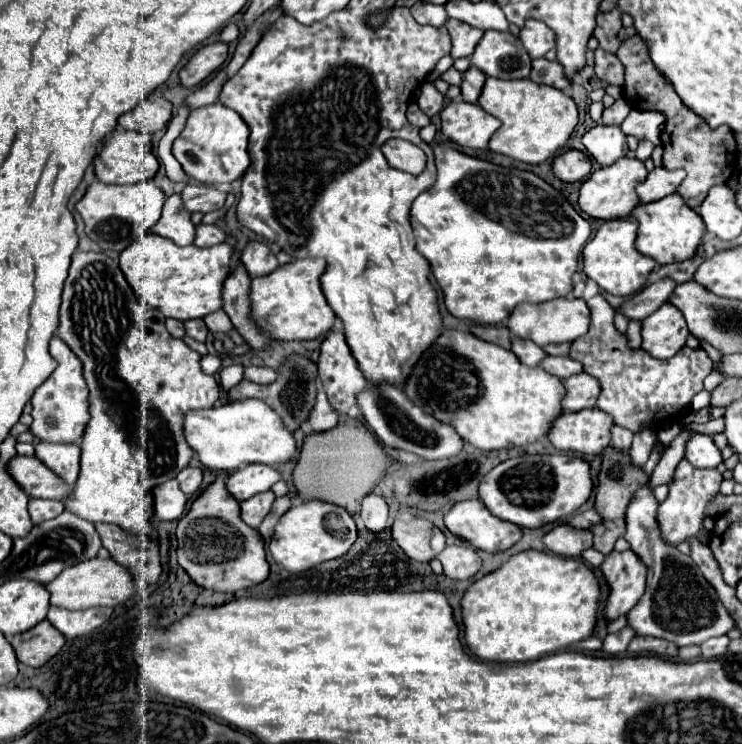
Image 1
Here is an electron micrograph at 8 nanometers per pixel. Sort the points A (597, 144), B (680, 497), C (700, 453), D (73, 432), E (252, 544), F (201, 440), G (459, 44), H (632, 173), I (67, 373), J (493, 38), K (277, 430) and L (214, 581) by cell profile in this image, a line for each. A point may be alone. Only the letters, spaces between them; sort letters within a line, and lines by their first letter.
A
B
C
D I
E L
F K
G
H
J

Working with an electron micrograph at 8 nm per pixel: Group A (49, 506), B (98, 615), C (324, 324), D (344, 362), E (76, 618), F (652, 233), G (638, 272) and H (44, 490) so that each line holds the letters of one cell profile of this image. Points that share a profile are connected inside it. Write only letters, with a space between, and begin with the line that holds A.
A
B E
C
D
F
G
H

